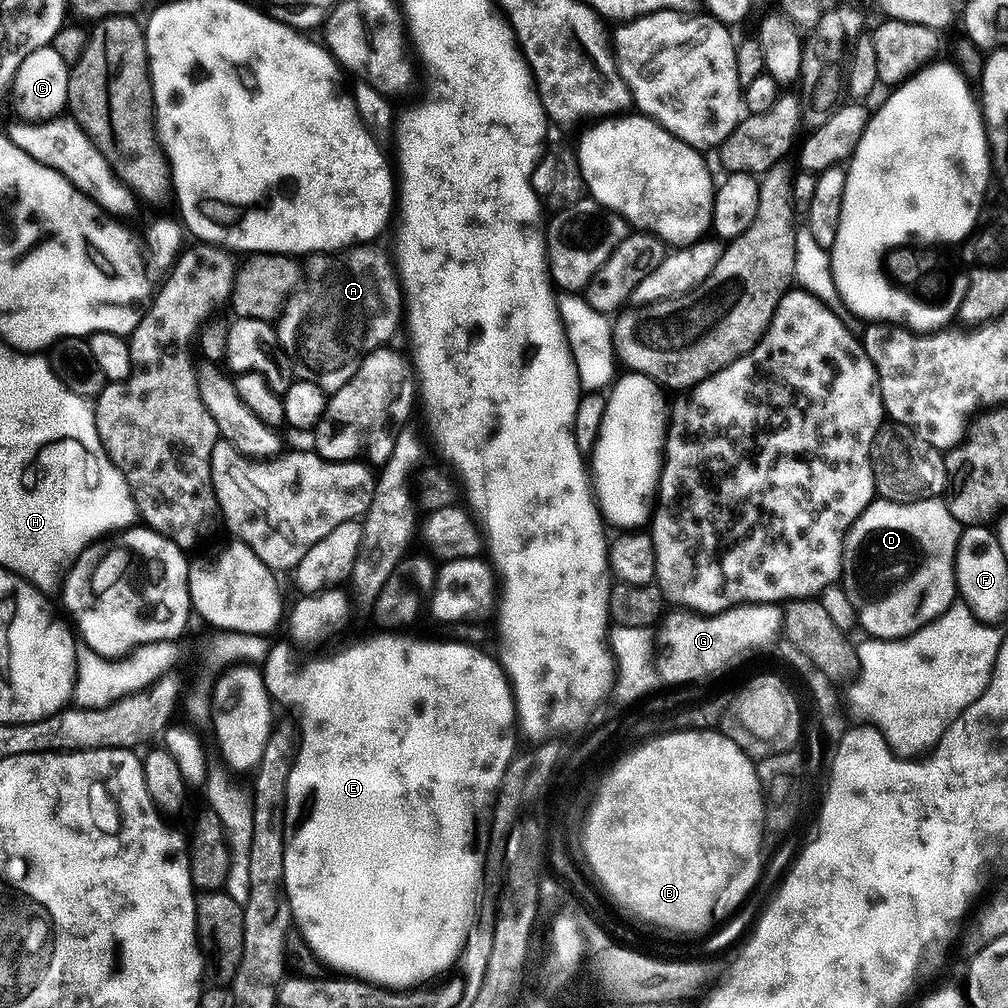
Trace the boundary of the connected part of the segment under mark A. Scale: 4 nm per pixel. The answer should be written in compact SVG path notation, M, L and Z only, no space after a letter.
M375 243L353 244L349 247L339 249L335 252L314 252L307 257L308 261L303 261L302 275L299 284L288 295L288 300L285 301L280 310L278 319L275 321L274 327L276 337L280 339L280 351L286 353L288 362L292 366L293 373L299 379L306 382L314 382L326 394L337 392L342 386L346 386L346 382L350 382L350 378L354 378L354 374L358 370L358 366L367 356L373 352L375 348L385 347L389 343L388 340L396 332L396 327L401 327L402 324L402 293L400 291L400 282L396 275L396 269L393 261L380 248L375 248Z

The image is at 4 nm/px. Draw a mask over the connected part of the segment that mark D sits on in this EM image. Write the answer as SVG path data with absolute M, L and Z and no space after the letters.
M940 498L918 500L873 499L852 524L851 531L860 539L860 560L864 563L864 580L880 591L873 604L862 608L862 628L878 640L903 640L922 626L938 618L957 599L955 558L962 526L950 514L947 503Z

